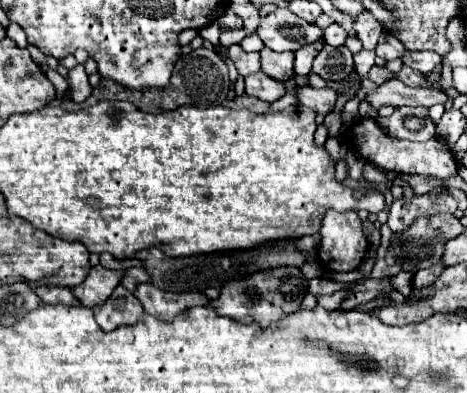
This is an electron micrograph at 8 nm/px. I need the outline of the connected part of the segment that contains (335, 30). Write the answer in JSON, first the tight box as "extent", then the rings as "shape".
{"extent":[324,24,346,48],"shape":[[[332,24],[332,26],[328,26],[328,28],[324,30],[324,38],[326,38],[326,44],[338,48],[338,46],[342,46],[344,40],[346,40],[346,30],[344,30],[340,24]]]}

